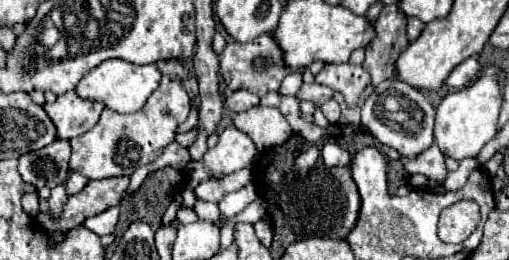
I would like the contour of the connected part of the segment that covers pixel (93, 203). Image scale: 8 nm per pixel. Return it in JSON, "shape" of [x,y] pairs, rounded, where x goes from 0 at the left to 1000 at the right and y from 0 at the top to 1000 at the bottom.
{"shape":[[[218,681],[202,696],[175,696],[167,727],[151,750],[143,750],[124,812],[124,850],[108,865],[100,850],[96,819],[77,819],[73,850],[92,881],[92,888],[136,888],[143,873],[155,873],[171,835],[191,827],[206,812],[218,788],[230,788],[253,712],[253,681]]]}

